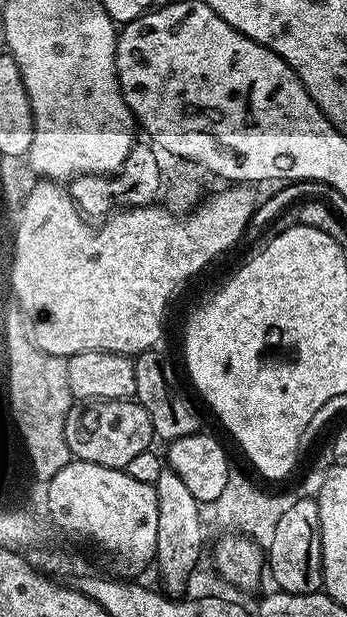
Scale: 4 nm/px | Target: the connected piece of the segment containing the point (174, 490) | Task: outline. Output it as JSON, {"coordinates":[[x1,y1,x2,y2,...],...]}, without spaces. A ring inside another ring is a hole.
{"coordinates":[[169,466,163,467,160,478,154,483,156,490,156,565,158,576,162,579,161,587,169,595,178,598,183,595,186,583,202,556,202,512,199,502,192,498,188,486,180,482,180,474,176,474]]}

